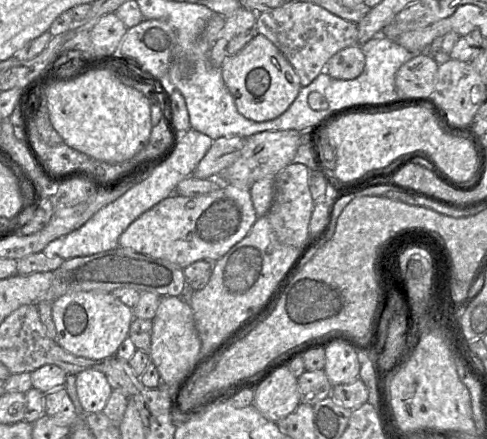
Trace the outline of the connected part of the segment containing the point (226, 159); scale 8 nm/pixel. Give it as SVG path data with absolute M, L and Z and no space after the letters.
M221 137L213 140L210 149L190 176L216 179L220 172L239 158L245 138L247 137Z

